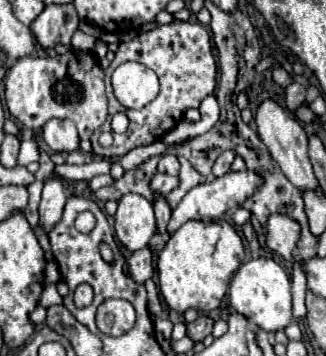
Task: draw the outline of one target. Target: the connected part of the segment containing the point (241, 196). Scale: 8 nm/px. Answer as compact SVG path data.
M242 170L242 172L228 172L222 178L214 178L212 182L198 184L172 210L172 218L168 222L168 234L174 234L186 220L218 220L222 214L226 214L228 208L238 208L248 196L252 196L258 190L260 182L262 180L256 172Z

